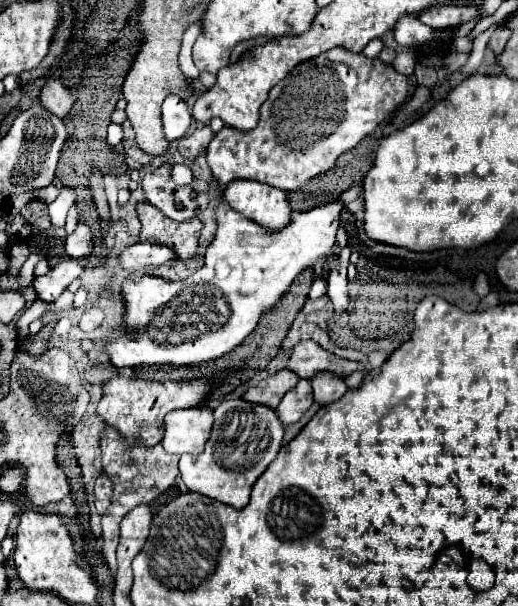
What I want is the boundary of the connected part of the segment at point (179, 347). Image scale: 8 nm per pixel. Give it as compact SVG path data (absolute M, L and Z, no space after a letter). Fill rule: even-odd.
M224 200L216 208L218 232L214 242L206 248L206 264L190 274L186 280L166 282L154 276L142 276L140 282L126 282L122 296L126 300L126 320L124 330L106 344L110 362L116 368L142 368L142 366L186 366L206 360L214 360L230 350L234 350L258 324L260 316L266 314L288 290L294 278L308 266L318 266L328 260L330 268L338 264L338 256L330 258L336 242L336 230L340 224L342 202L334 200L330 204L312 208L308 212L292 212L290 224L282 230L268 230L254 220L228 208Z

